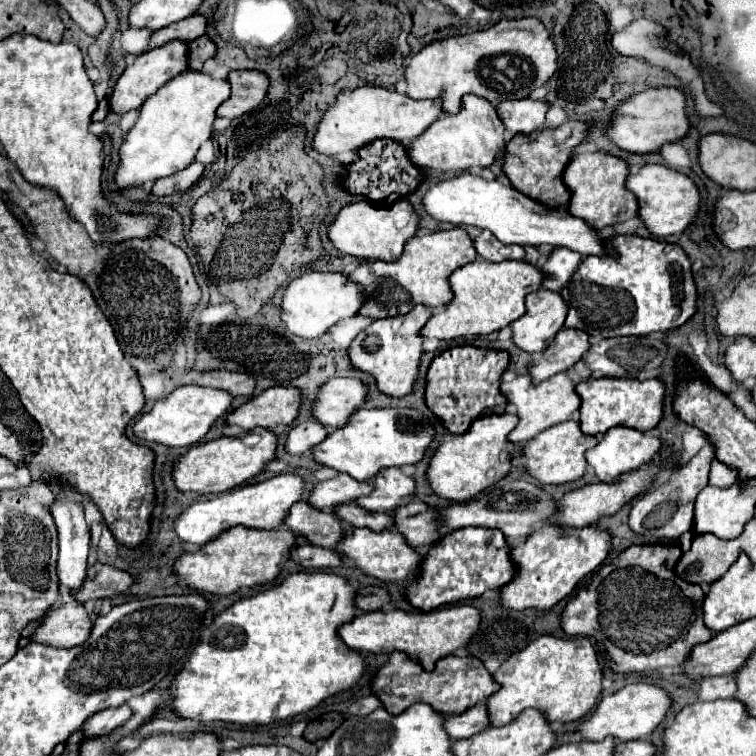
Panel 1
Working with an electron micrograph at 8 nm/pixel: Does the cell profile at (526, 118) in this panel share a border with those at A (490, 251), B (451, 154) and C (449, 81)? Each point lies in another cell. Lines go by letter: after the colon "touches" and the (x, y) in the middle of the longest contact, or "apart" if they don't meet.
A: apart
B: touches (500, 118)
C: touches (511, 99)

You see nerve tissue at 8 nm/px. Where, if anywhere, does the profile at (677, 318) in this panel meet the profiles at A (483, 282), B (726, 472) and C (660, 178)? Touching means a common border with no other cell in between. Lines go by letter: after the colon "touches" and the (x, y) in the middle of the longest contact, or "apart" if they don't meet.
A: touches (545, 276)
B: apart
C: touches (658, 238)

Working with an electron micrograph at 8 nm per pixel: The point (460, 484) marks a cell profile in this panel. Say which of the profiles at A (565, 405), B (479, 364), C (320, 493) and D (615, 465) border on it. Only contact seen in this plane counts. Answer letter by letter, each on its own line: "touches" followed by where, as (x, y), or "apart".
A: touches (513, 429)
B: touches (481, 417)
C: apart
D: apart

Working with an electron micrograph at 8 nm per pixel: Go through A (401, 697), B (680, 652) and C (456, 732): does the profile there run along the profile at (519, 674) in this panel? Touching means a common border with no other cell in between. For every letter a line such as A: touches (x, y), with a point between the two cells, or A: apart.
A: touches (497, 690)
B: touches (585, 637)
C: touches (488, 712)

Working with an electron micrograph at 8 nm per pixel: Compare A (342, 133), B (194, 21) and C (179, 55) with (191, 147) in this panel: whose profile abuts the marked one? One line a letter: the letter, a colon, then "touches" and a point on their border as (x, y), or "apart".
A: apart
B: apart
C: touches (163, 85)

